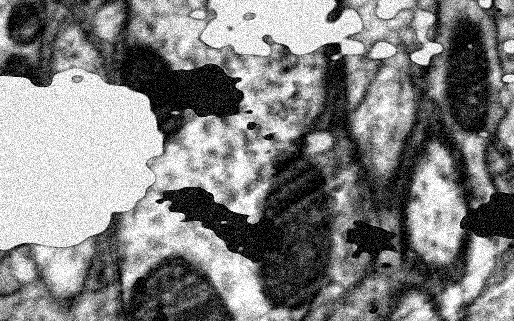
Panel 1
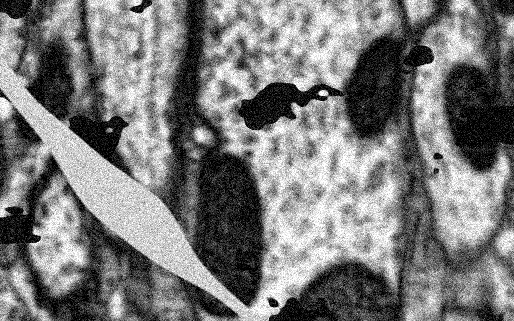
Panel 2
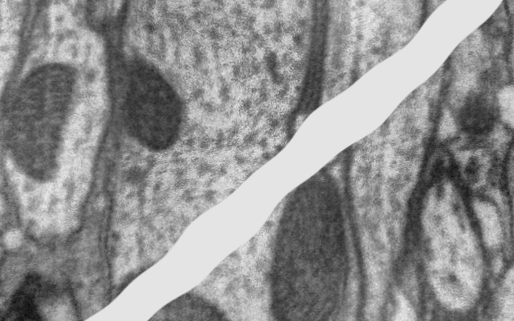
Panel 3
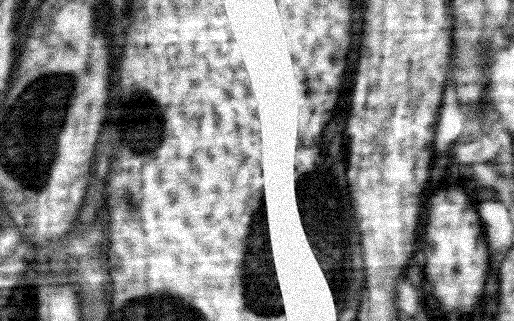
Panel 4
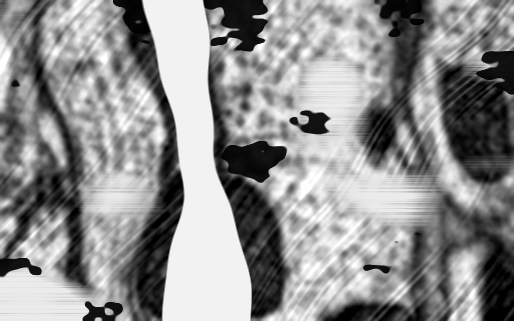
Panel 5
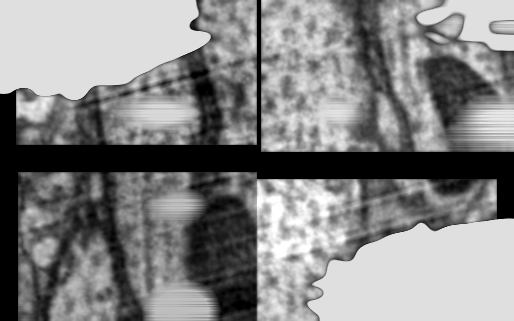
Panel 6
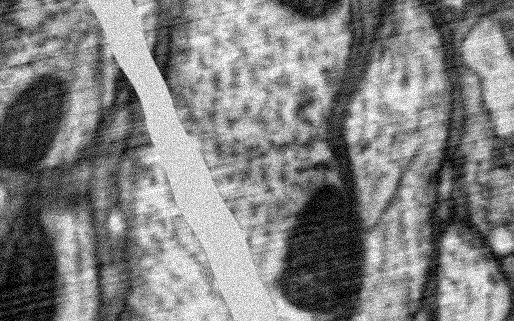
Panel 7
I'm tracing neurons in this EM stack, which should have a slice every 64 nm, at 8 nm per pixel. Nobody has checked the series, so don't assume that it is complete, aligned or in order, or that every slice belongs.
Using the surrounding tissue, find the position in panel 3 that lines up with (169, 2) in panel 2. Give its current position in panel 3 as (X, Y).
(344, 2)

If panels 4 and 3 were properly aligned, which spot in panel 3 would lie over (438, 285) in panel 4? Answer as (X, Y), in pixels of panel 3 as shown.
(438, 303)

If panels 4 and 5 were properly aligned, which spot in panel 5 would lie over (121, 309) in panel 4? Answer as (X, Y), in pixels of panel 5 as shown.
(406, 307)

